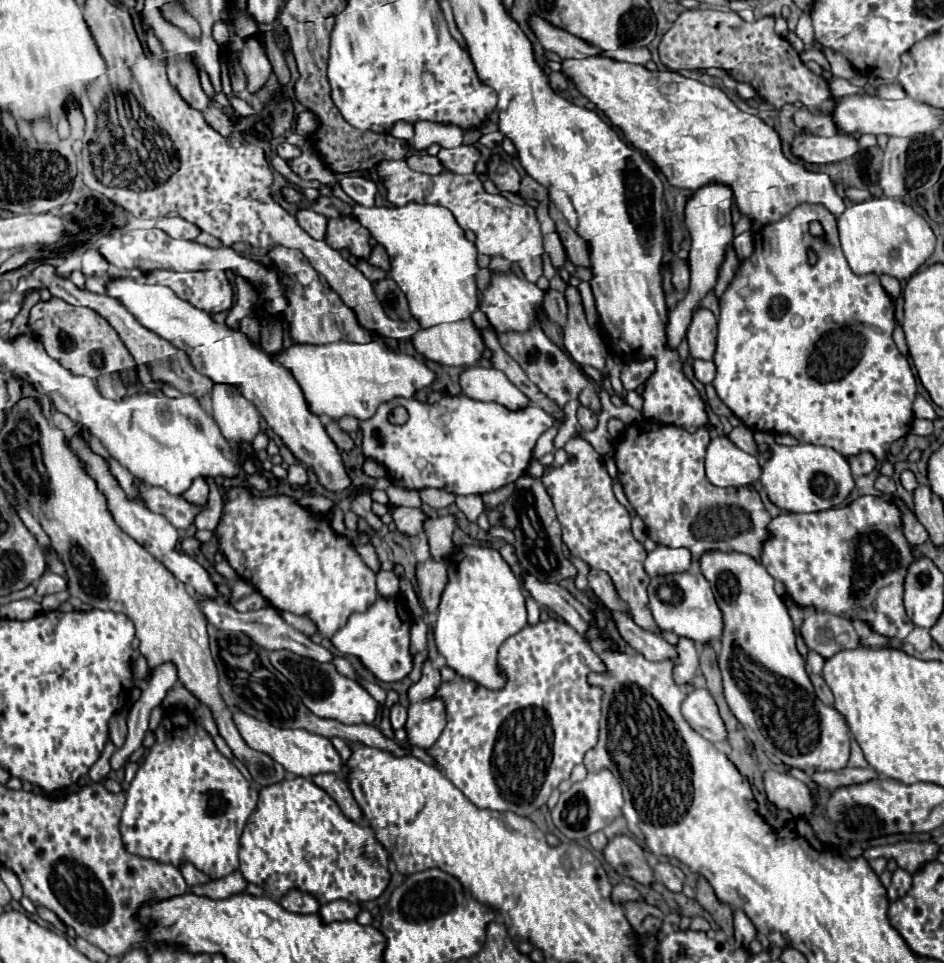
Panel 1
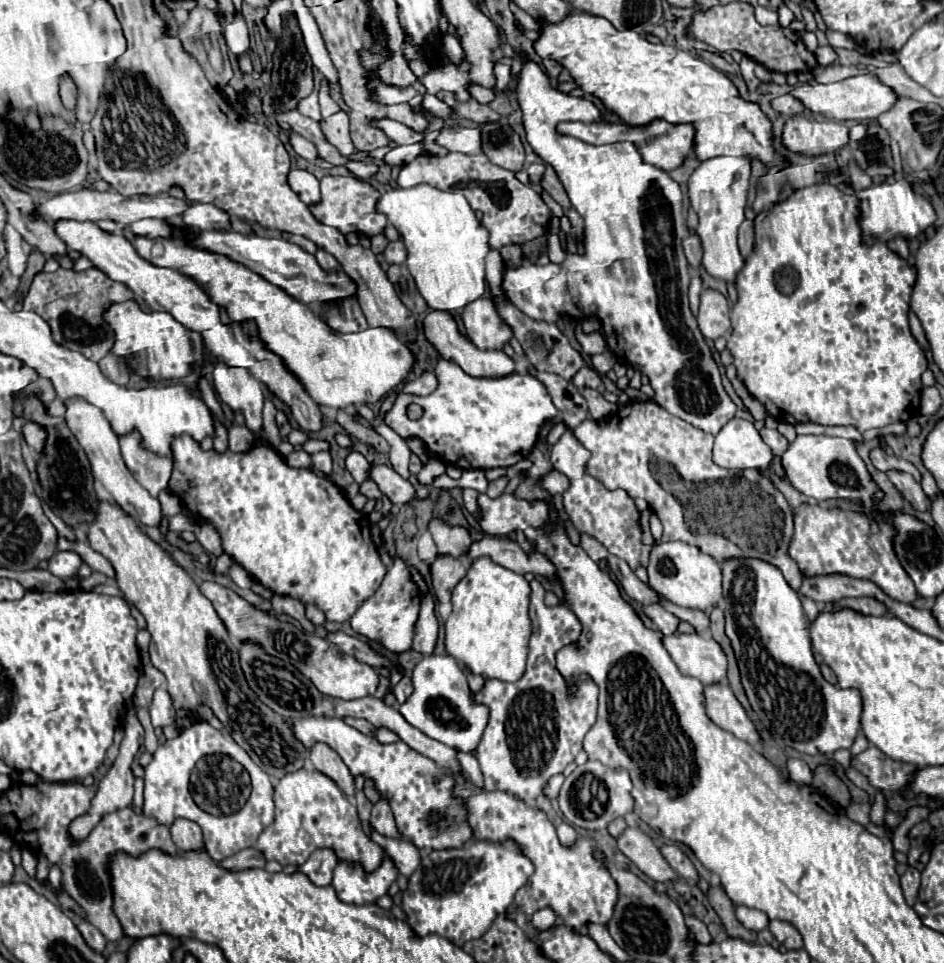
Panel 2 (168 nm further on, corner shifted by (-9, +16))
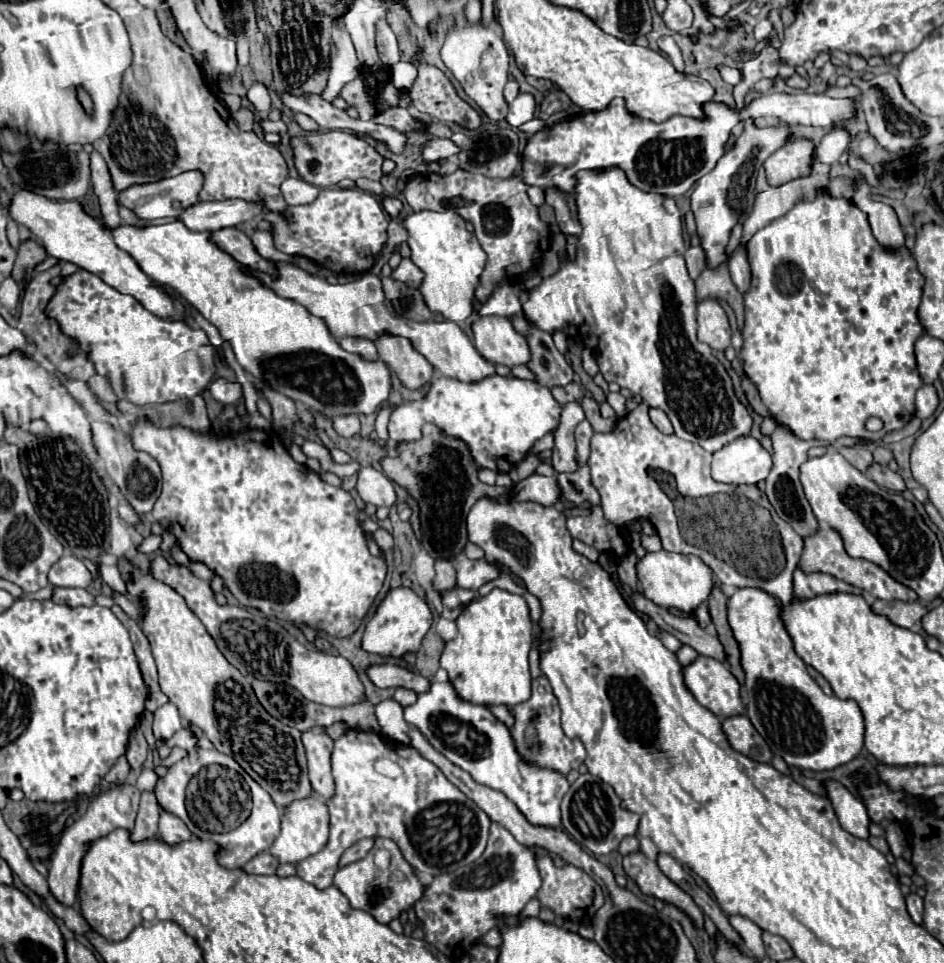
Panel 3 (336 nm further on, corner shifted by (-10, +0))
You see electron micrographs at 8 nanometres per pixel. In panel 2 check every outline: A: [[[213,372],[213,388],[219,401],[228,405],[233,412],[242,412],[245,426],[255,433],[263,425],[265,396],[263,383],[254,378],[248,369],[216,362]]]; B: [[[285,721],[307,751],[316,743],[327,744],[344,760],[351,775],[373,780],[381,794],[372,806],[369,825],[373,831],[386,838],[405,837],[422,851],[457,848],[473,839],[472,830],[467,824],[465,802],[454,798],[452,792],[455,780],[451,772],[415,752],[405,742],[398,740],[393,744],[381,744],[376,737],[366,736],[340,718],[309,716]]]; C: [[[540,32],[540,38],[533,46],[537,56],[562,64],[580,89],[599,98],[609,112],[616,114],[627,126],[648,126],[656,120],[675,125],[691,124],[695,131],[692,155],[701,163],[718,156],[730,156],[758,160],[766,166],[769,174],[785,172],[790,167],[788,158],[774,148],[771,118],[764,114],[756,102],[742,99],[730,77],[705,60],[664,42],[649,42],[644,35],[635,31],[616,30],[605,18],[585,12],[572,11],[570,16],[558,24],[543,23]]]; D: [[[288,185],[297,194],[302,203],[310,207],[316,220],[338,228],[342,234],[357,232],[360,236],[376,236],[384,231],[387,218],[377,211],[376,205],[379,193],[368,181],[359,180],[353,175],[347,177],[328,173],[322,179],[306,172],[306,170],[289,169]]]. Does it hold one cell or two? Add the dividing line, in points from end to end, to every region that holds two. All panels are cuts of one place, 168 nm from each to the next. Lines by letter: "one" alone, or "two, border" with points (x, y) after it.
A: one
B: two, border (381, 795), (387, 800), (397, 829), (403, 836)
C: one
D: two, border (319, 179), (321, 199), (317, 204), (310, 207)

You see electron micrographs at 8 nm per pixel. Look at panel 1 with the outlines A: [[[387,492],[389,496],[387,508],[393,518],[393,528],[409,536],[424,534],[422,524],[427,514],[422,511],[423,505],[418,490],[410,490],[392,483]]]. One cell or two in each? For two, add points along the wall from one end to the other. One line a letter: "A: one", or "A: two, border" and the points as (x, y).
A: two, border (389, 503), (419, 507), (421, 509)

